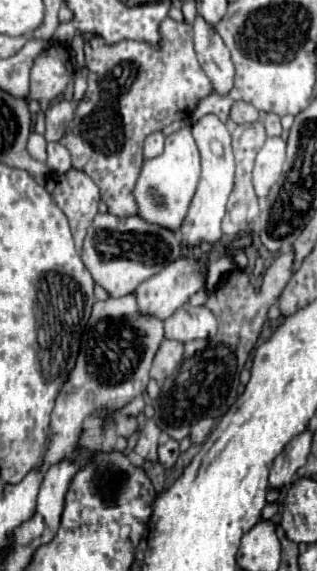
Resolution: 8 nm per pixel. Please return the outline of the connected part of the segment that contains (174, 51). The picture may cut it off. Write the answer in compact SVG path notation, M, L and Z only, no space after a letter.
M163 19L159 25L161 39L157 45L145 41L119 41L115 45L103 45L99 35L85 41L85 61L89 67L89 87L85 97L79 101L73 121L67 127L61 143L69 149L73 157L73 167L87 173L101 191L101 199L107 203L109 211L119 217L137 215L139 205L135 201L135 183L143 165L143 141L155 131L161 131L173 121L189 119L197 103L213 93L211 81L203 73L195 49L191 25L177 23L173 19Z

